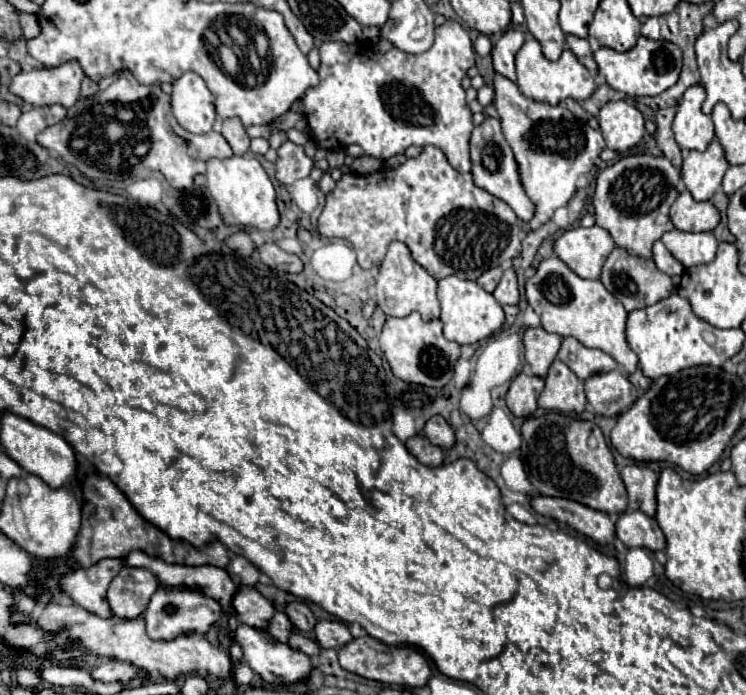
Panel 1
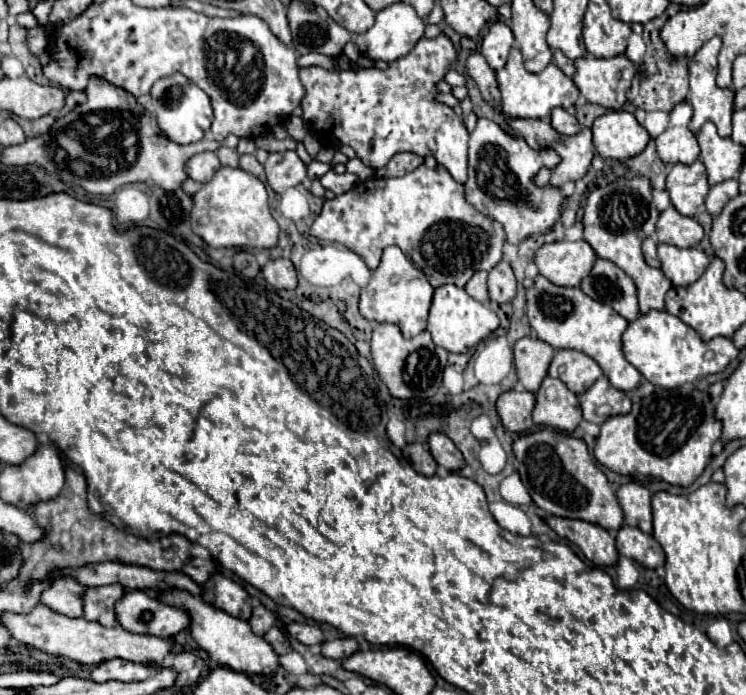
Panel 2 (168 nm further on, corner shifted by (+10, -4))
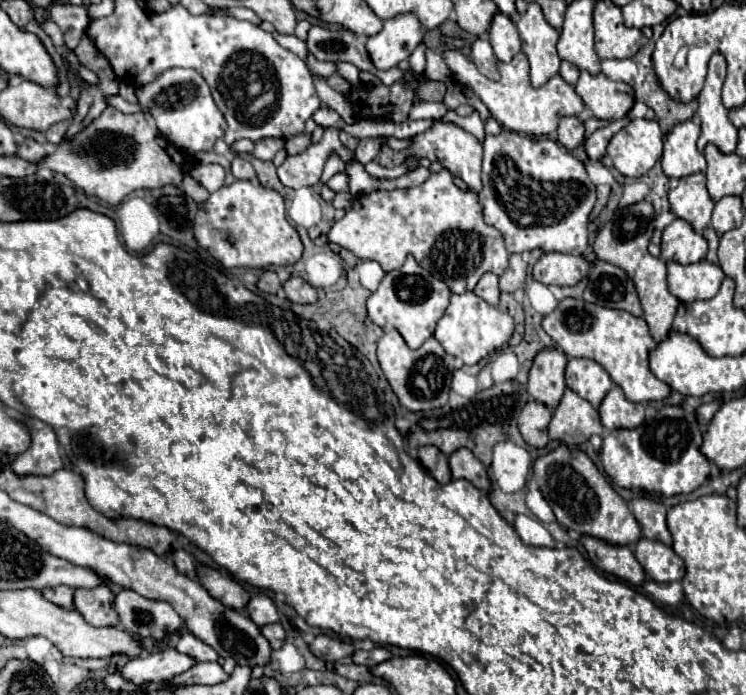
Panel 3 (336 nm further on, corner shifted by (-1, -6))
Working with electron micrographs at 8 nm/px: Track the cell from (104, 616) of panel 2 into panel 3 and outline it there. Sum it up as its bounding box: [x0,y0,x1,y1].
[75,585,119,627]

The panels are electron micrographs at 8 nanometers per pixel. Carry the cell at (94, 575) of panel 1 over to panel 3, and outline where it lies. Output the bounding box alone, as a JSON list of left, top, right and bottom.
[41,587,75,609]

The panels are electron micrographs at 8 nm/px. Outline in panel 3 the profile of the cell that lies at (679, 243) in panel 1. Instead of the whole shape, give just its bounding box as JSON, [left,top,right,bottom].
[667,259,723,301]

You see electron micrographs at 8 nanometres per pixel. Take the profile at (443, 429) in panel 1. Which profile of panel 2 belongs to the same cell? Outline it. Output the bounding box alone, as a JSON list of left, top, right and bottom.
[428,433,466,471]

